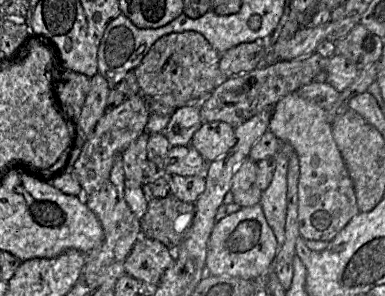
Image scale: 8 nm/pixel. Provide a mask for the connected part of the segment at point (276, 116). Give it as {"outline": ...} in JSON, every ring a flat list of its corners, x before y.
{"outline":[[296,91,291,92,274,105,269,130,282,143,290,144,299,158,298,224,301,236,304,239,330,242,360,210,353,181,334,140,332,124,327,119,326,110,302,98]]}

